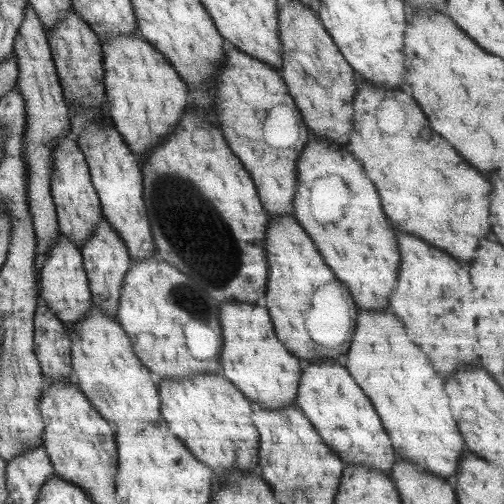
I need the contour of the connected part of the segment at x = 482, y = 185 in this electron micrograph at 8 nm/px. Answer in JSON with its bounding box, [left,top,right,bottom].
[347,82,489,262]

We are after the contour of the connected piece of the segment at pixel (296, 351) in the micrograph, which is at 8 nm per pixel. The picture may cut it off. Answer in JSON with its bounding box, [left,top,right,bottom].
[265,214,349,369]

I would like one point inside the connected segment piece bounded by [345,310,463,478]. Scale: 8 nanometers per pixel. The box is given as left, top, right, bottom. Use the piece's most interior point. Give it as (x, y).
(404, 391)

